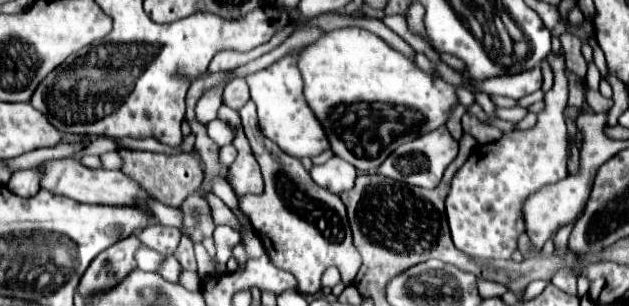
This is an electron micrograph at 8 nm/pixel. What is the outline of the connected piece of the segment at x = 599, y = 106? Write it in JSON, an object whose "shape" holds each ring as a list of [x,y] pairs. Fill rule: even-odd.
{"shape":[[[581,83],[581,87],[583,87],[585,101],[587,101],[587,105],[591,107],[591,111],[595,111],[595,113],[603,113],[603,111],[609,111],[609,109],[611,109],[613,99],[607,99],[607,97],[603,97],[599,91],[589,89],[587,83]]]}

